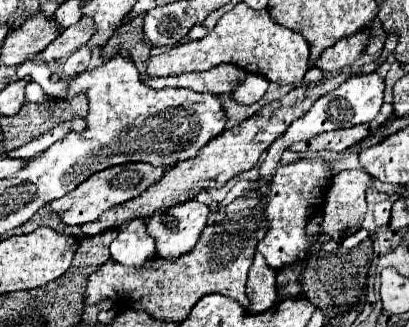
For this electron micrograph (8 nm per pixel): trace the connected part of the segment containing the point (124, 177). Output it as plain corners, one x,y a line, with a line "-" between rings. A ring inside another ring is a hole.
145,162
111,166
111,168
105,168
101,172
95,172
85,182
81,182
73,192
69,192
67,196
51,202
51,208
53,208
55,214
59,214
63,224
67,224
67,226
81,226
85,222
97,220
101,212
105,212
105,210
109,210
109,208
113,208
117,204
123,204
123,202
139,196
143,190
147,190
157,180
159,180
159,168
155,168
151,164
145,164

